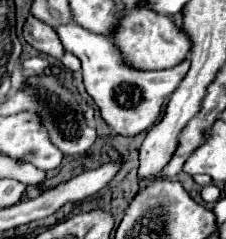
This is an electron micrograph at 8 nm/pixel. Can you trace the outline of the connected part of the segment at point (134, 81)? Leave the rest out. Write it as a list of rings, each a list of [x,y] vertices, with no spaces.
[[[79,24],[59,26],[57,34],[59,34],[65,50],[75,54],[81,60],[85,90],[95,100],[95,104],[101,112],[101,118],[119,136],[137,136],[137,134],[149,130],[159,120],[161,108],[167,102],[169,94],[173,94],[173,90],[179,86],[181,78],[185,78],[185,74],[189,70],[189,60],[185,60],[179,66],[169,68],[169,70],[131,68],[123,60],[123,54],[117,50],[117,46],[109,38],[93,34],[85,28],[81,28]]]

